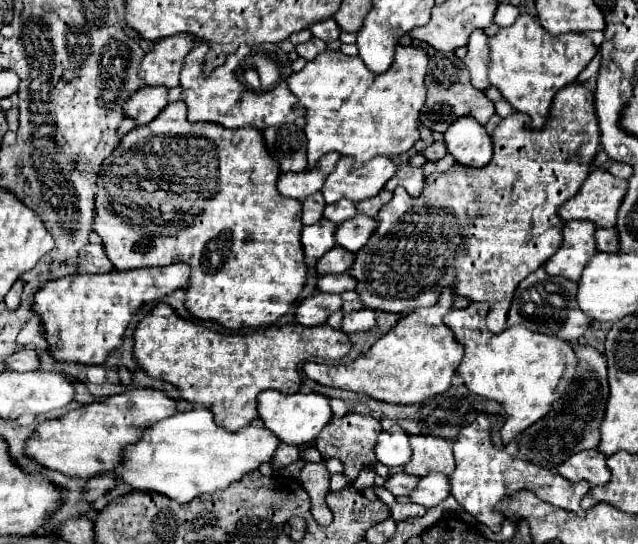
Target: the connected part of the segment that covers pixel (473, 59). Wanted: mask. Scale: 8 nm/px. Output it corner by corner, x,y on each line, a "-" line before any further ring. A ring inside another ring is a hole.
473,30
467,42
467,54
463,62
469,68
471,84
477,90
485,90
491,86
487,82
487,36
483,30

